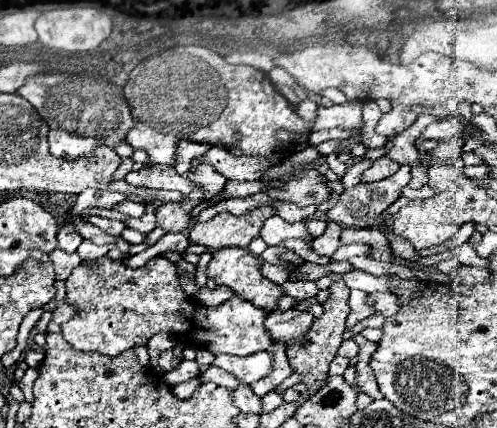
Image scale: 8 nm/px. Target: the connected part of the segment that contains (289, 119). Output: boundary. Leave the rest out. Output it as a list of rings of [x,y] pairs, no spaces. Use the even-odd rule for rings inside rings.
[[[176,46],[170,50],[164,50],[160,54],[148,56],[142,60],[132,72],[124,86],[124,98],[130,104],[134,128],[128,132],[126,142],[134,150],[146,150],[150,154],[152,164],[176,164],[176,148],[178,142],[186,136],[186,140],[192,142],[212,142],[220,146],[238,146],[242,154],[248,156],[266,156],[276,158],[278,154],[286,152],[286,146],[282,146],[276,140],[276,130],[284,128],[286,132],[316,132],[322,128],[362,128],[362,102],[352,100],[344,104],[334,104],[330,108],[320,106],[316,122],[308,124],[304,122],[290,102],[276,92],[272,82],[266,74],[252,66],[232,66],[228,64],[220,54],[212,52],[204,46]],[[234,132],[240,132],[240,140],[234,138]]]

